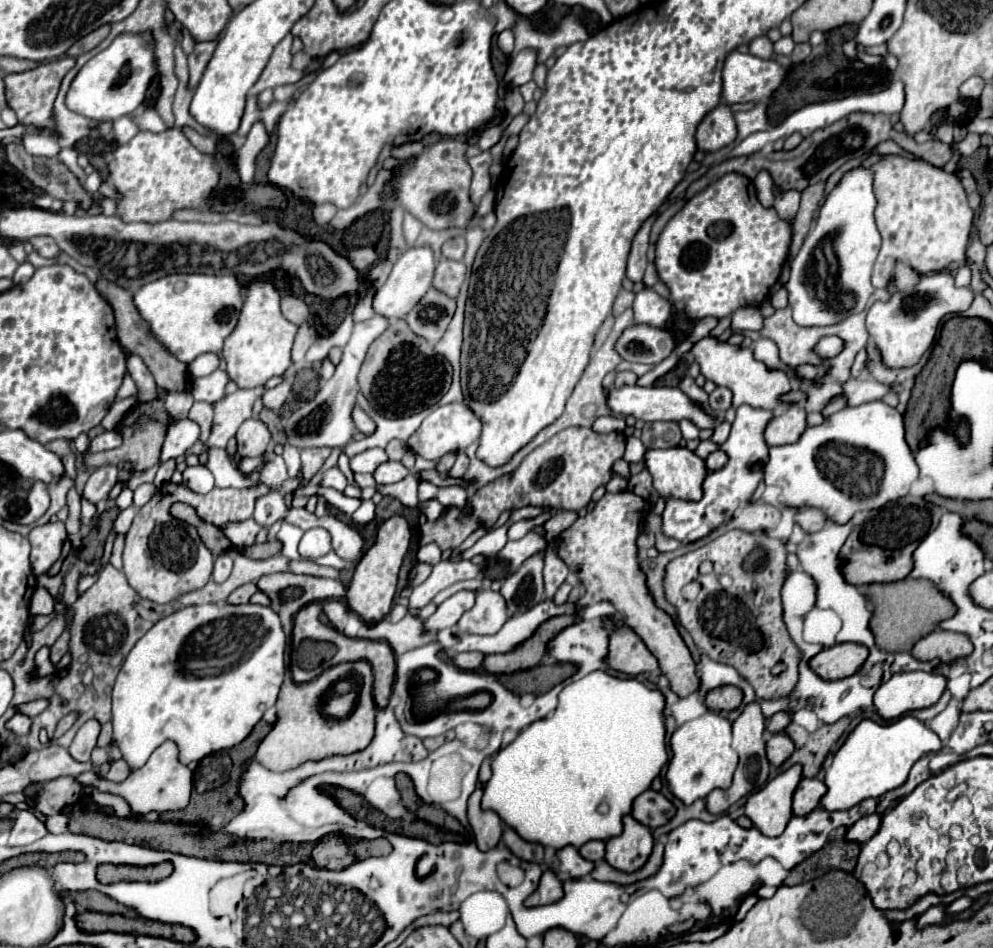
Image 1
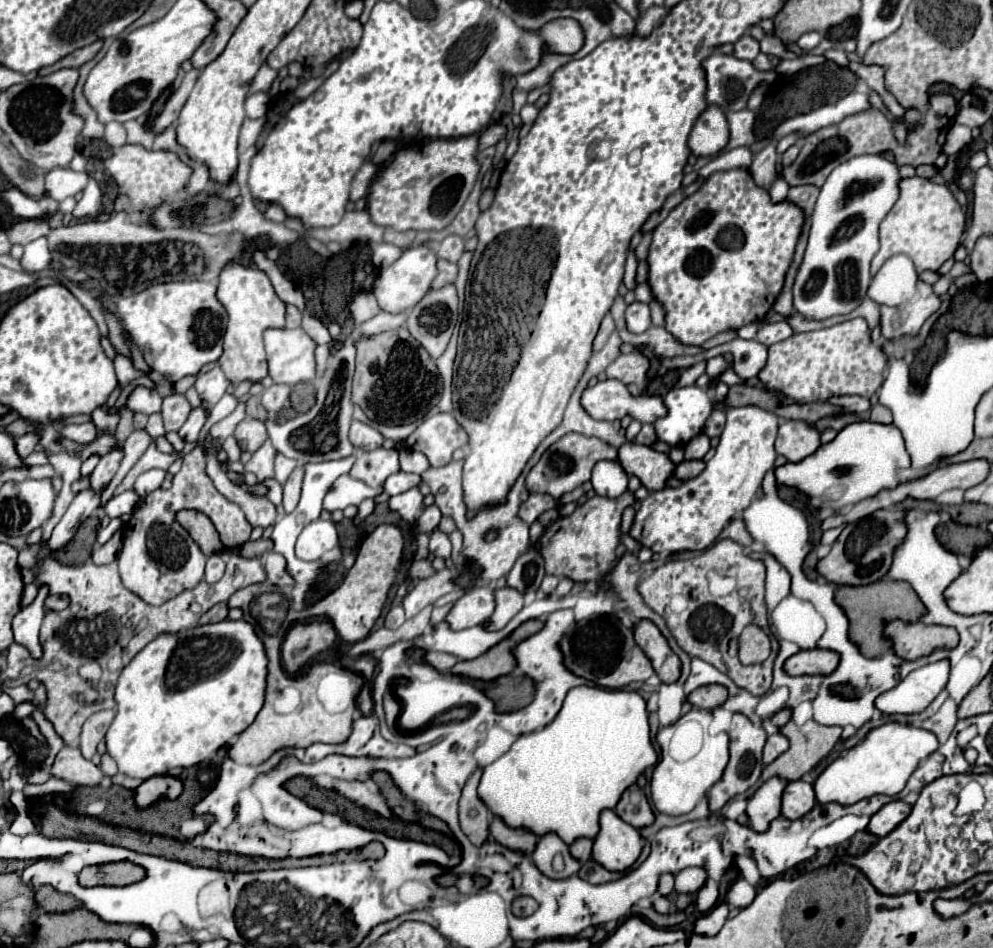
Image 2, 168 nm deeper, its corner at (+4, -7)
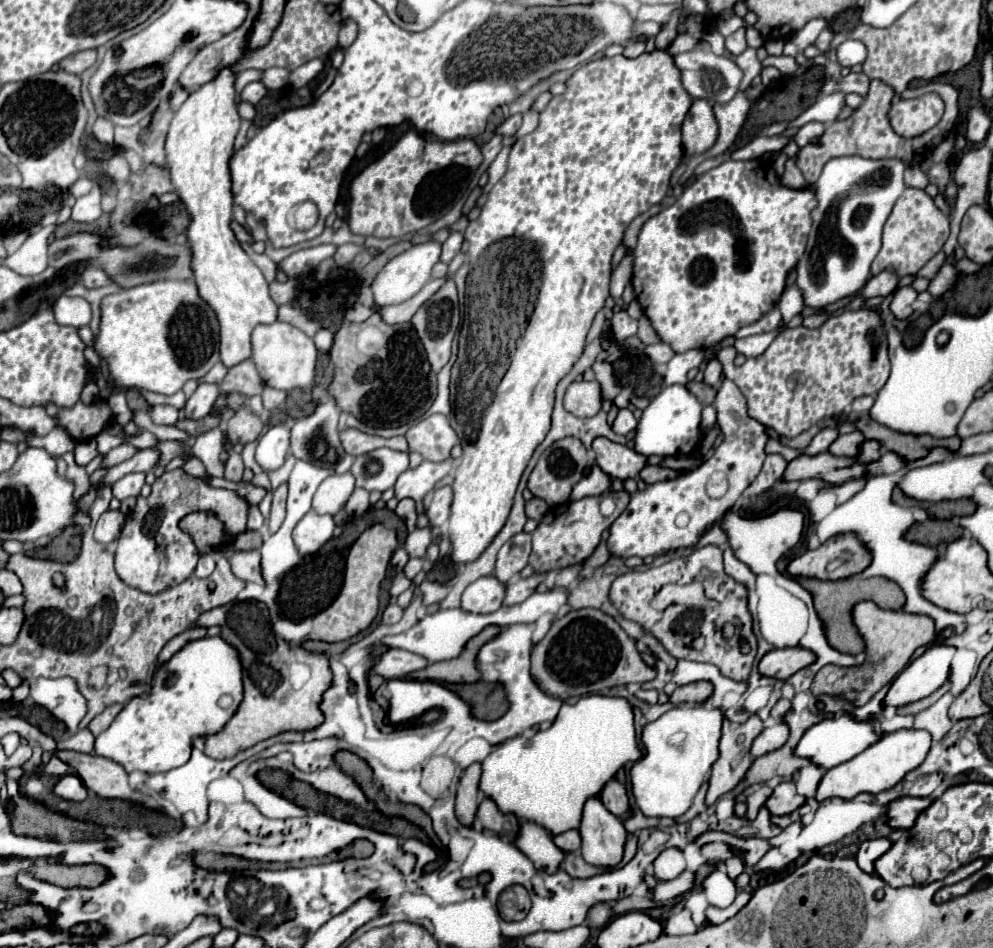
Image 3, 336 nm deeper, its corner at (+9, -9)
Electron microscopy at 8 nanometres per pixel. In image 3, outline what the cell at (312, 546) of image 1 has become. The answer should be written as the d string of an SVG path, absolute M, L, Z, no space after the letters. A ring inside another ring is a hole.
M310 510L294 528L294 544L302 556L314 554L324 542L332 538L334 520Z

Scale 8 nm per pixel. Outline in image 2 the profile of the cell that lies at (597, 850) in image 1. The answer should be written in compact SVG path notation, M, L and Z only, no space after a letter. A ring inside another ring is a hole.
M579 838L579 840L575 840L569 848L571 848L571 856L583 864L583 862L587 862L587 860L591 858L593 840L589 840L589 838Z

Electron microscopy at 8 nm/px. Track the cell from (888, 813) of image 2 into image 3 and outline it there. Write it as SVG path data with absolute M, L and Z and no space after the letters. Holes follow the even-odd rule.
M900 798L890 804L888 816L892 828L912 828L918 814L924 812L934 800L932 798Z

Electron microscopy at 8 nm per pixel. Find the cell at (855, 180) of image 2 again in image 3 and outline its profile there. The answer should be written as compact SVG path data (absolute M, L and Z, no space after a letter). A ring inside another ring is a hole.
M842 156L832 158L824 166L820 178L814 184L818 208L812 212L812 232L808 236L808 246L804 256L800 258L796 266L796 284L804 292L806 306L818 310L826 308L828 304L834 304L836 300L858 294L866 280L870 278L870 264L876 258L880 250L880 238L882 238L882 226L888 220L896 200L904 192L904 168L906 164L902 160L868 160L860 156Z

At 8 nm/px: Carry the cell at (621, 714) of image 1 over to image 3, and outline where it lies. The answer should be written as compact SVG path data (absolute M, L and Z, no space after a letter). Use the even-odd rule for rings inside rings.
M600 694L582 696L574 706L562 704L560 714L558 714L558 718L552 722L552 726L550 726L548 730L536 732L536 734L530 738L530 742L526 742L524 736L516 736L516 738L510 738L510 740L506 740L506 742L498 744L496 750L490 752L490 754L482 760L482 780L480 780L480 790L482 790L488 798L492 798L492 800L498 804L498 808L500 808L502 812L516 814L516 816L522 818L522 820L536 822L536 824L540 824L542 828L546 828L550 834L560 834L560 832L578 828L578 826L580 826L580 818L582 818L582 806L584 806L584 802L586 802L588 798L592 798L592 796L598 796L600 790L602 790L602 786L604 786L608 780L612 780L614 774L616 774L624 764L636 762L640 756L642 756L642 752L640 752L640 748L638 748L638 744L636 744L634 714L632 714L632 706L628 704L628 700L626 700L626 698L614 698L614 696L600 696Z

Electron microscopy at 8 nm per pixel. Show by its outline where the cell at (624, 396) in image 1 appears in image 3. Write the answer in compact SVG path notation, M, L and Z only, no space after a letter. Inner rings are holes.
M572 382L564 394L564 408L580 418L594 416L602 408L598 382Z

